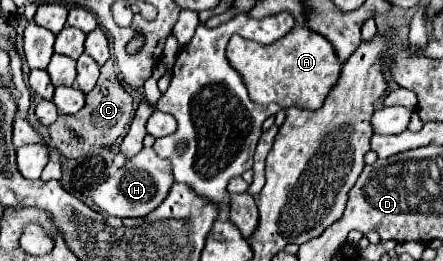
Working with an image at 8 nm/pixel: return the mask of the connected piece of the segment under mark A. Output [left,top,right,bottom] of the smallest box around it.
[227,25,341,109]

